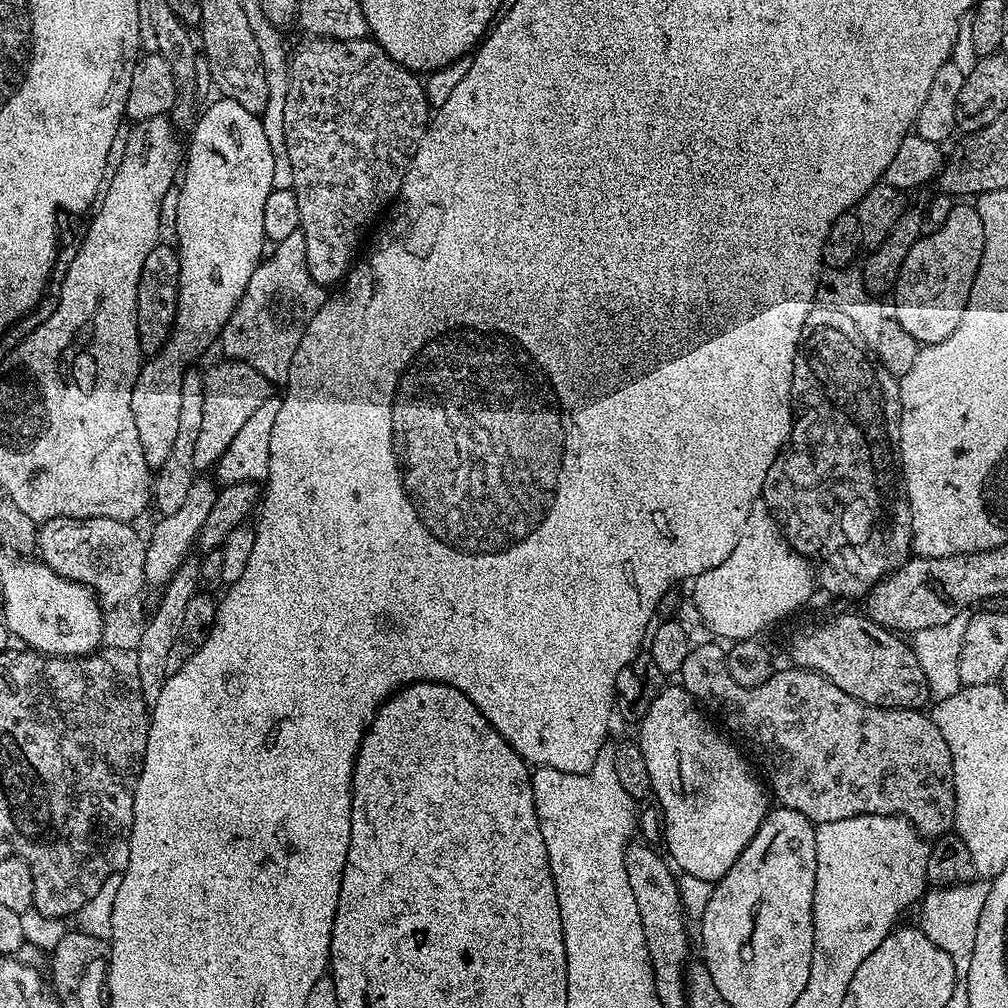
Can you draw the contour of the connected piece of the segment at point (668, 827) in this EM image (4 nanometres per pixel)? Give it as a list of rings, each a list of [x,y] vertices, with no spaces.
[[[683,686],[675,687],[664,687],[658,698],[650,702],[650,710],[646,710],[638,722],[638,743],[652,783],[651,795],[664,811],[662,840],[668,843],[667,855],[671,863],[677,869],[680,867],[679,871],[683,874],[694,874],[694,878],[715,882],[724,877],[734,862],[738,862],[738,854],[742,854],[742,850],[750,846],[750,838],[758,834],[758,826],[762,826],[770,811],[770,796],[745,753],[705,715],[696,699]]]

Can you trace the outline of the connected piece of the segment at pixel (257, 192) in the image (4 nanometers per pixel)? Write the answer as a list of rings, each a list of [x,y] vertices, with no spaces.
[[[216,98],[199,116],[200,113],[191,125],[188,161],[183,161],[182,179],[175,193],[174,244],[180,254],[176,317],[163,350],[141,363],[130,398],[138,442],[142,442],[142,458],[153,470],[166,462],[178,435],[182,378],[204,348],[219,341],[220,332],[234,314],[242,294],[246,294],[250,274],[254,274],[266,252],[262,213],[273,190],[274,154],[270,154],[263,119],[238,106],[238,102],[223,98]]]

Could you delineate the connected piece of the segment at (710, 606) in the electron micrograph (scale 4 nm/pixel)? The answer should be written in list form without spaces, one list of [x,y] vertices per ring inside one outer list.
[[[756,503],[750,510],[750,518],[746,518],[746,526],[738,538],[738,546],[730,553],[730,558],[722,562],[722,566],[714,566],[714,570],[706,570],[691,581],[692,600],[696,603],[696,612],[700,620],[721,641],[735,642],[759,637],[763,628],[771,626],[775,620],[796,612],[812,596],[814,589],[814,572],[804,557],[788,545],[780,525],[776,523],[771,512],[763,503]]]

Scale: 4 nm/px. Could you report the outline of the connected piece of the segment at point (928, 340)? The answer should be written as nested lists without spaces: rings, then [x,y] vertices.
[[[968,202],[953,203],[946,222],[925,231],[914,246],[910,246],[910,254],[906,254],[906,262],[902,262],[890,299],[896,307],[895,320],[921,346],[942,342],[942,338],[950,338],[950,334],[958,330],[962,310],[968,305],[970,290],[982,262],[983,249],[982,218]]]

